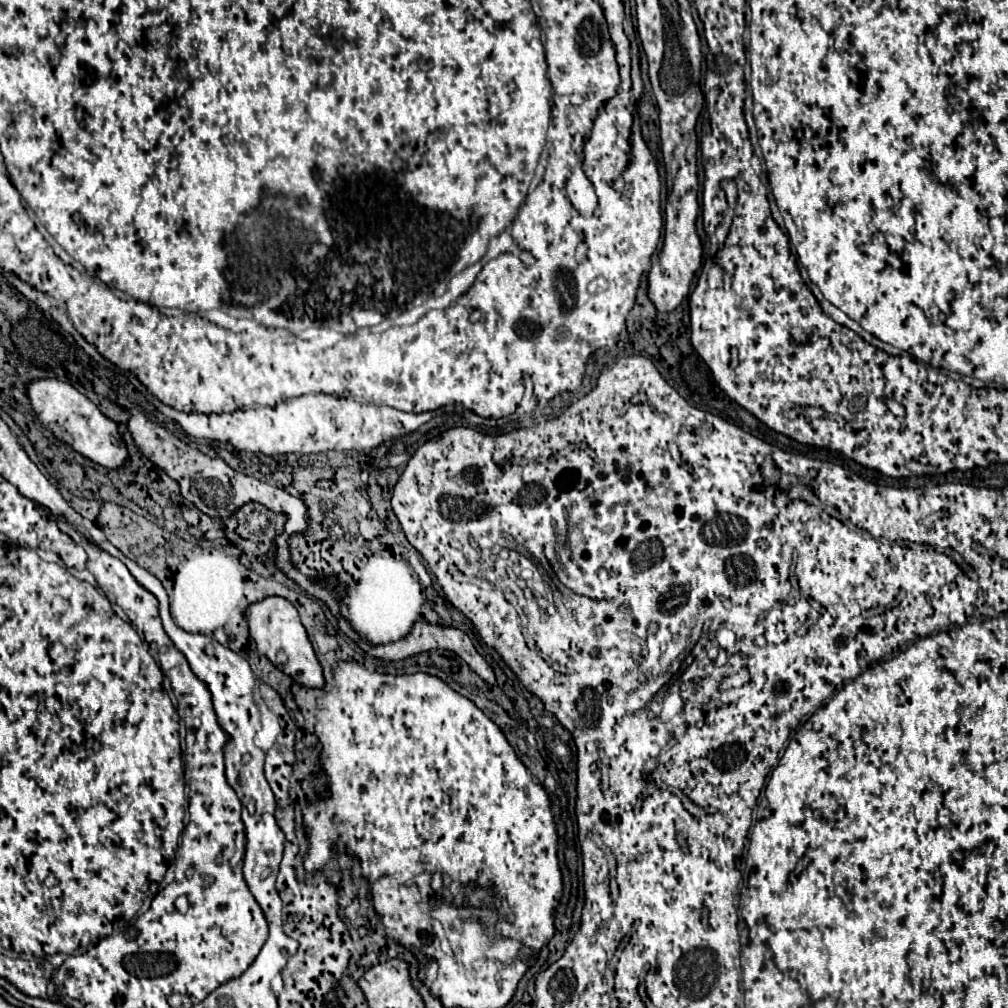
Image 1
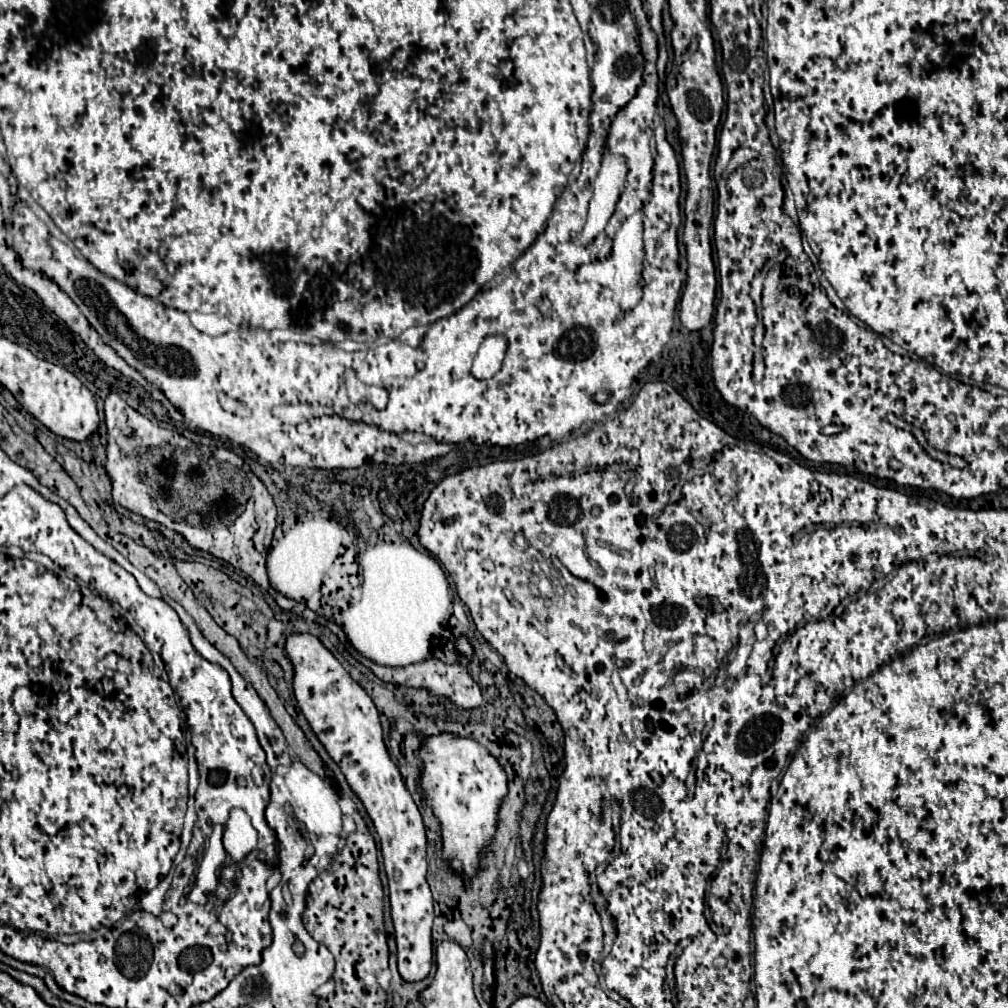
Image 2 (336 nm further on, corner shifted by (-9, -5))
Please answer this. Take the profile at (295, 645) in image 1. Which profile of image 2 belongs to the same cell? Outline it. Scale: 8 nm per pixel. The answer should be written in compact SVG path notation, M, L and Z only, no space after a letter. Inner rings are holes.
M291 635L287 639L287 653L295 667L295 697L309 721L311 729L341 767L353 793L365 805L379 835L383 865L389 877L391 917L397 941L397 967L407 983L423 981L431 971L433 961L433 897L427 883L427 837L421 813L405 787L405 781L391 761L383 741L379 711L373 699L355 683L343 665L331 655L329 649L313 635ZM393 871L401 871L401 879L393 879Z

